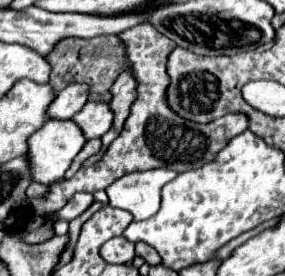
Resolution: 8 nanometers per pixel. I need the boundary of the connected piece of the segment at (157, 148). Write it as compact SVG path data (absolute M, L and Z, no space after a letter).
M139 23L137 27L131 27L119 35L125 39L129 61L133 75L137 77L137 101L131 107L131 115L125 121L123 131L119 137L109 145L105 155L91 167L81 167L71 179L65 179L61 183L51 185L49 193L41 199L27 199L21 207L29 211L31 215L43 215L51 211L59 211L77 191L87 191L95 193L99 189L107 189L113 181L119 177L133 173L133 171L147 171L147 169L157 169L157 167L169 167L177 173L193 171L197 167L203 167L205 163L213 161L217 151L221 151L221 145L211 139L211 133L217 127L225 127L225 143L233 139L235 135L243 133L249 127L247 115L235 113L235 115L225 115L219 121L211 121L209 125L199 125L185 121L173 113L165 101L165 89L169 85L169 75L165 71L165 63L169 53L175 49L175 43L155 31L149 23Z

